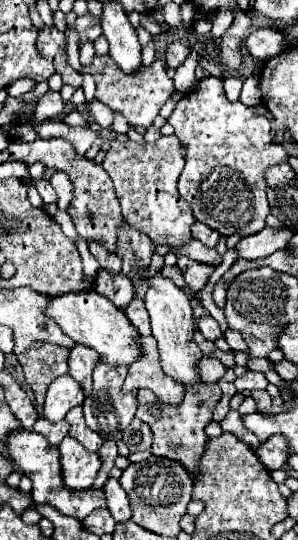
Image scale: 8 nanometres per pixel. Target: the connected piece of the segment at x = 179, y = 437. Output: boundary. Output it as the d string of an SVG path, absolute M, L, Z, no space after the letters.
M197 383L195 387L185 389L183 401L177 407L163 405L155 395L151 395L149 389L139 389L139 393L137 393L139 409L137 409L135 417L139 417L143 423L147 423L153 431L151 453L181 463L187 469L187 473L191 475L191 479L197 481L197 477L201 473L199 461L205 453L205 443L209 441L209 437L205 435L205 427L213 421L211 415L215 411L215 405L219 403L219 399L221 399L221 387L217 383Z

